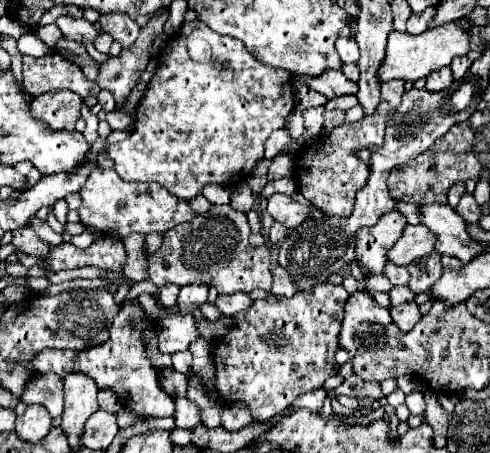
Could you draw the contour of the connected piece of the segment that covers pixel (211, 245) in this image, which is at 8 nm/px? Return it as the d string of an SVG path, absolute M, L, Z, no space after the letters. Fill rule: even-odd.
M213 205L207 213L195 215L191 221L165 233L163 245L147 257L147 273L149 281L157 287L165 283L207 283L221 295L235 291L249 293L255 287L271 287L269 259L271 253L267 245L253 247L249 243L249 223L243 213L235 211L231 205Z

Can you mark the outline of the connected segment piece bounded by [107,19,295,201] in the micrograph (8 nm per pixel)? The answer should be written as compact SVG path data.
M185 21L181 25L181 29L173 35L173 39L169 41L169 45L161 51L159 55L159 65L157 65L157 71L153 75L153 79L149 81L145 93L143 93L143 99L137 107L137 115L135 115L135 125L133 125L133 131L131 135L117 143L117 145L109 145L107 147L107 153L109 157L113 159L115 163L115 171L119 173L121 179L125 181L145 181L145 183L159 183L163 185L167 191L171 191L173 195L185 199L185 201L191 201L195 199L201 189L209 183L219 183L219 185L235 185L239 181L245 181L249 179L253 167L263 159L263 145L265 141L269 139L269 135L275 131L275 129L283 129L285 127L285 119L287 115L291 113L291 109L295 107L293 103L293 87L291 87L291 73L289 71L283 71L283 69L275 69L271 65L263 65L261 61L257 61L253 55L247 53L247 49L243 47L243 43L235 37L225 37L225 35L219 35L215 31L211 31L203 21Z

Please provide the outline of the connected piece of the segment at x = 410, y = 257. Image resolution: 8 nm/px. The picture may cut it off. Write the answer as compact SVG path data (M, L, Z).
M407 225L399 241L391 247L391 251L387 251L387 257L395 265L409 265L415 259L429 255L433 251L433 243L435 243L435 235L431 235L427 227Z

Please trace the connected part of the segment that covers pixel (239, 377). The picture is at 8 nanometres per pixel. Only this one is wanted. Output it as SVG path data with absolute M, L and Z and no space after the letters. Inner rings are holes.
M317 285L313 291L303 291L303 293L295 293L291 299L287 297L265 297L265 299L257 299L251 303L251 307L243 313L233 315L233 327L221 337L221 347L215 349L215 391L219 393L219 401L223 405L231 405L231 403L245 403L249 405L251 417L253 421L269 421L271 417L275 417L277 413L281 413L283 409L287 409L299 395L313 391L313 389L321 389L325 379L329 379L331 375L335 375L339 371L339 365L335 361L335 353L339 351L339 331L341 331L341 321L343 321L343 307L349 299L349 293L341 287L341 285Z

